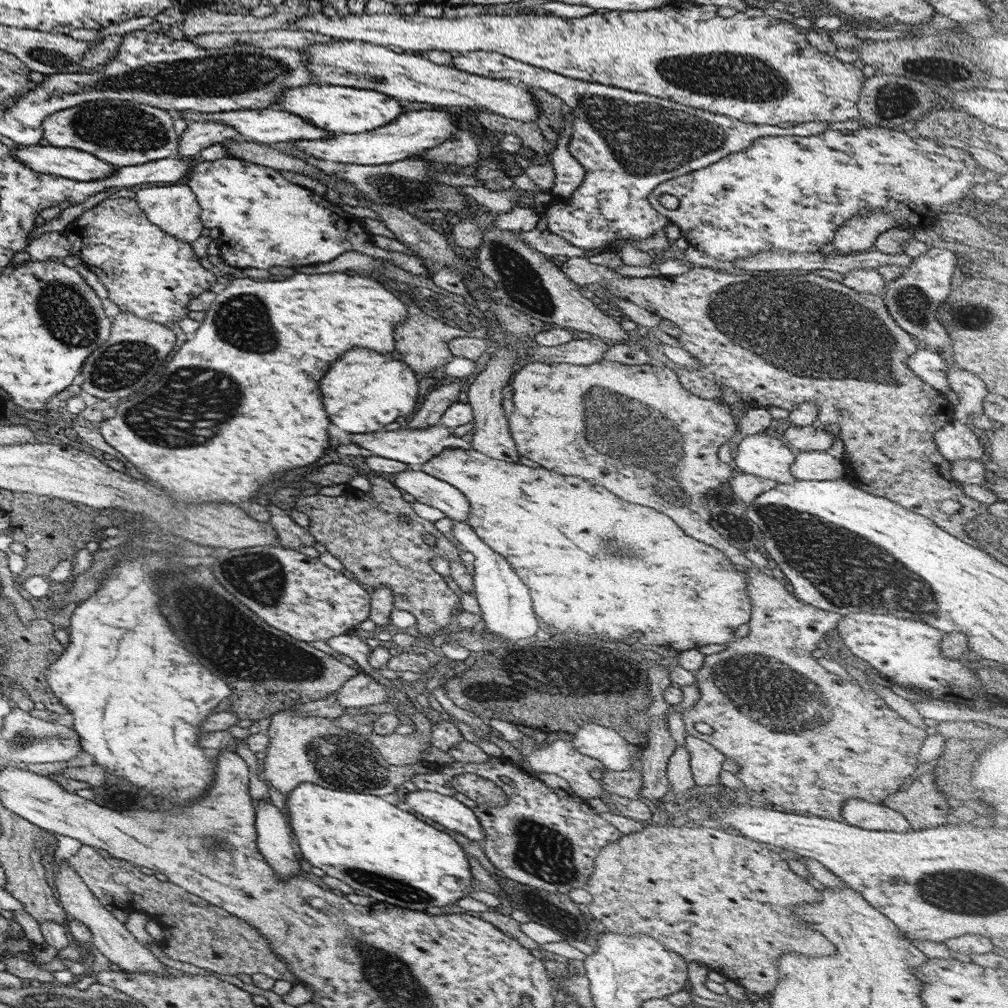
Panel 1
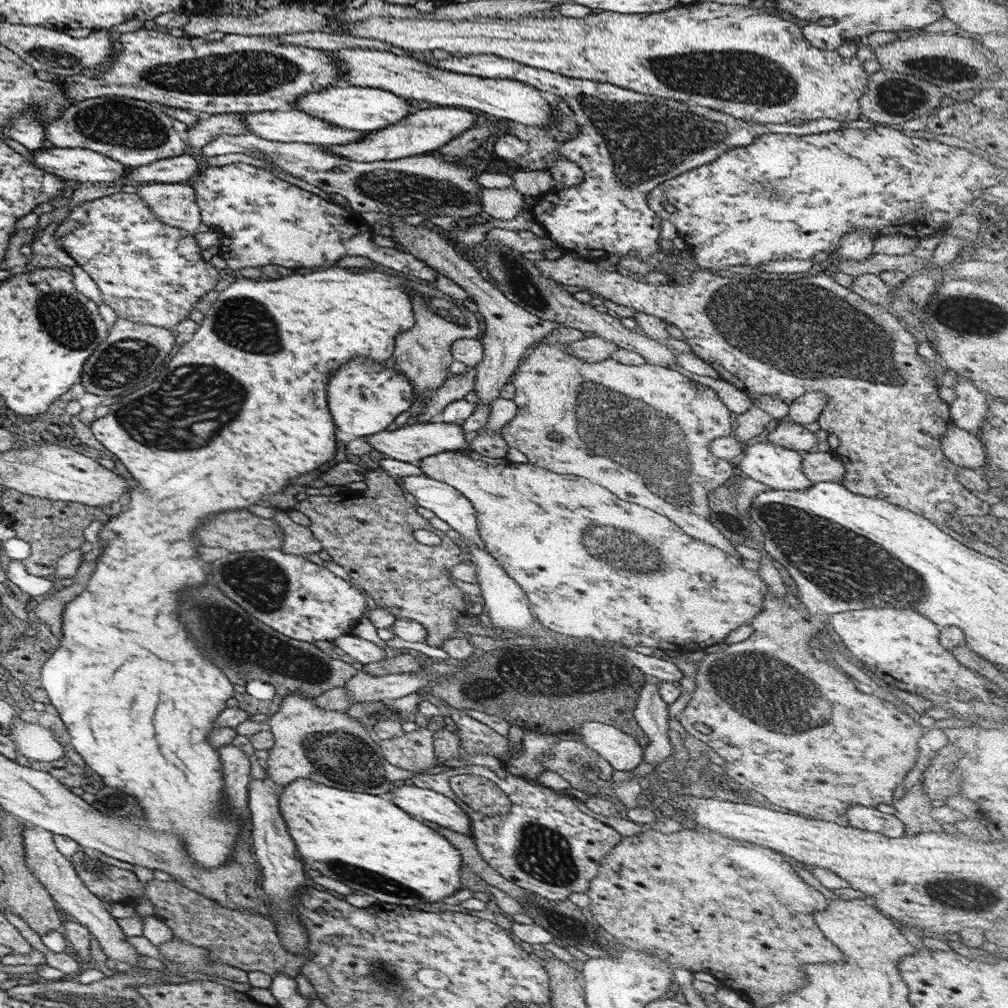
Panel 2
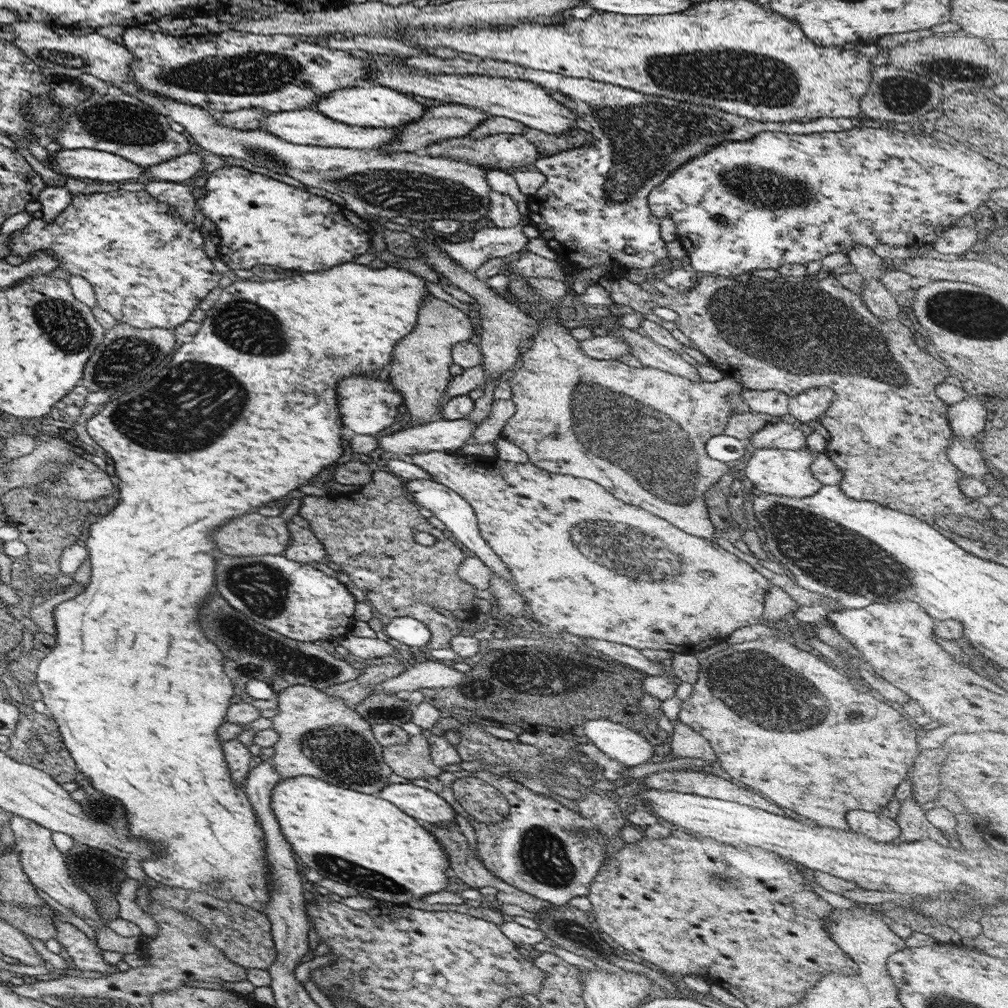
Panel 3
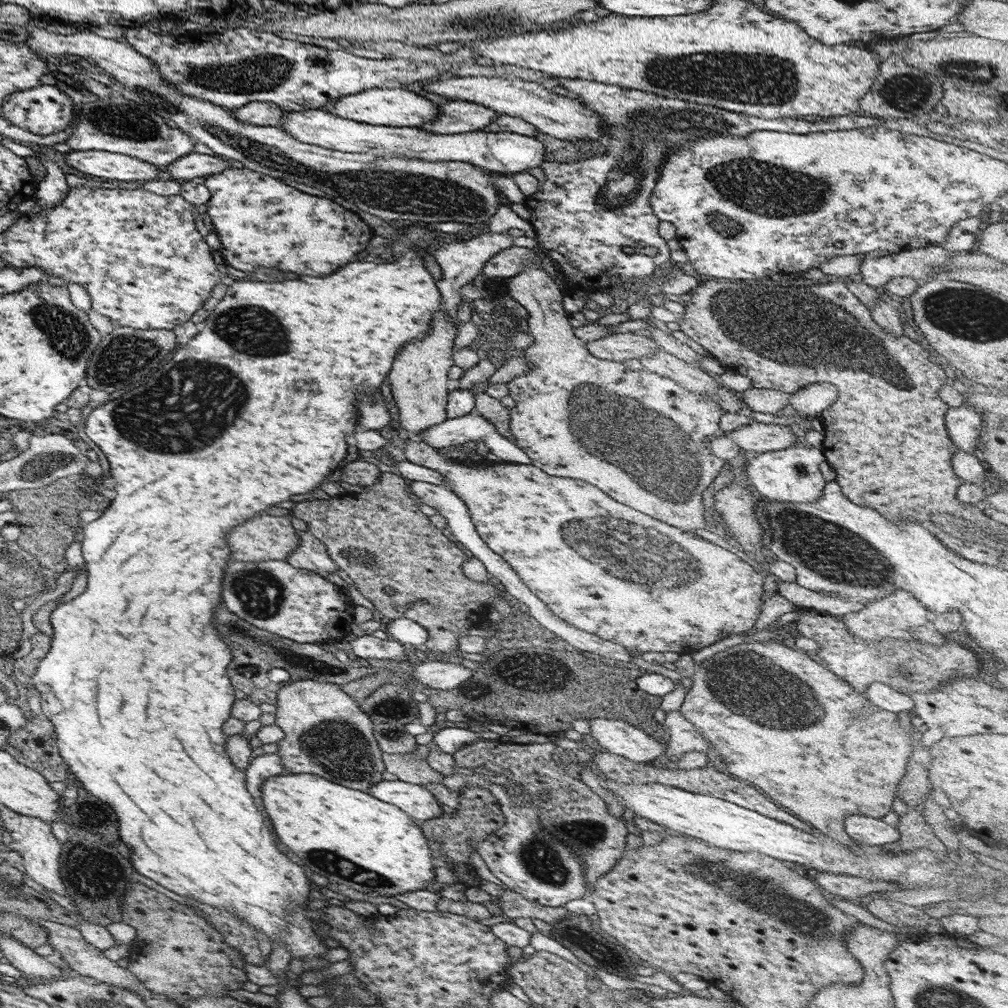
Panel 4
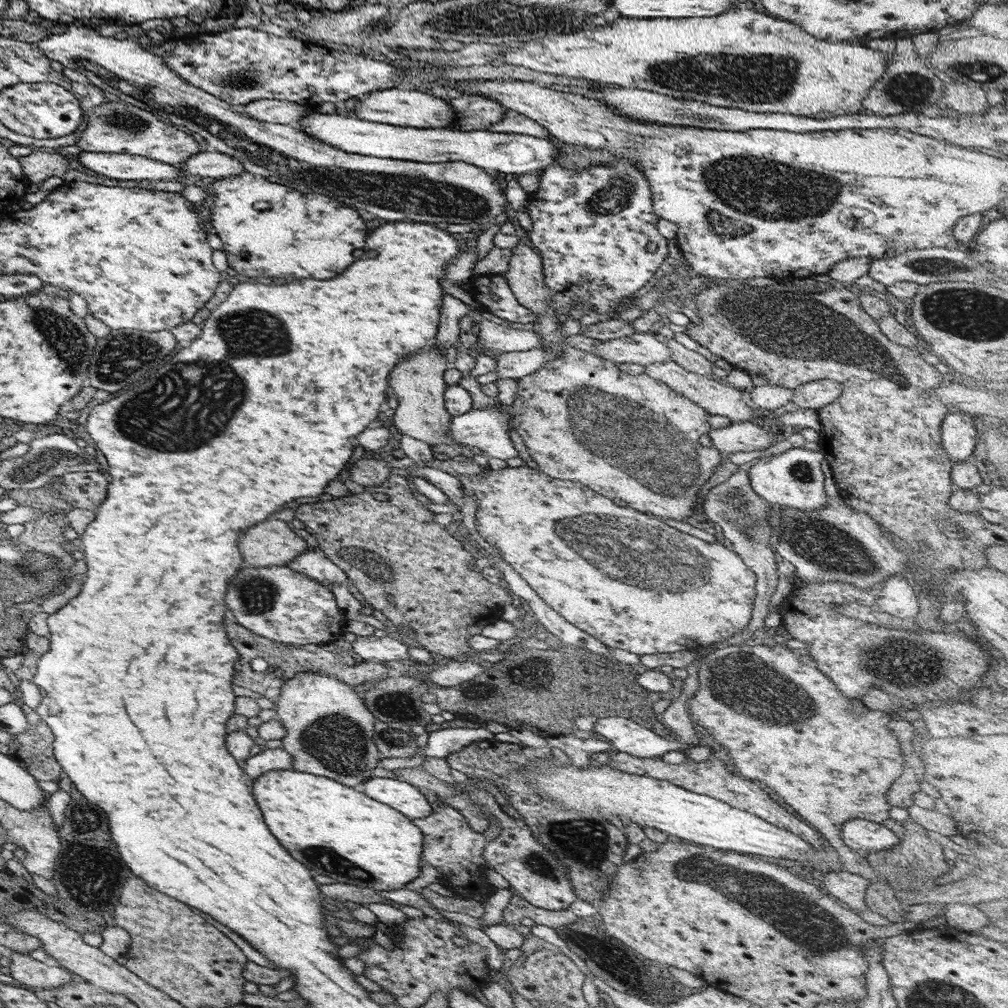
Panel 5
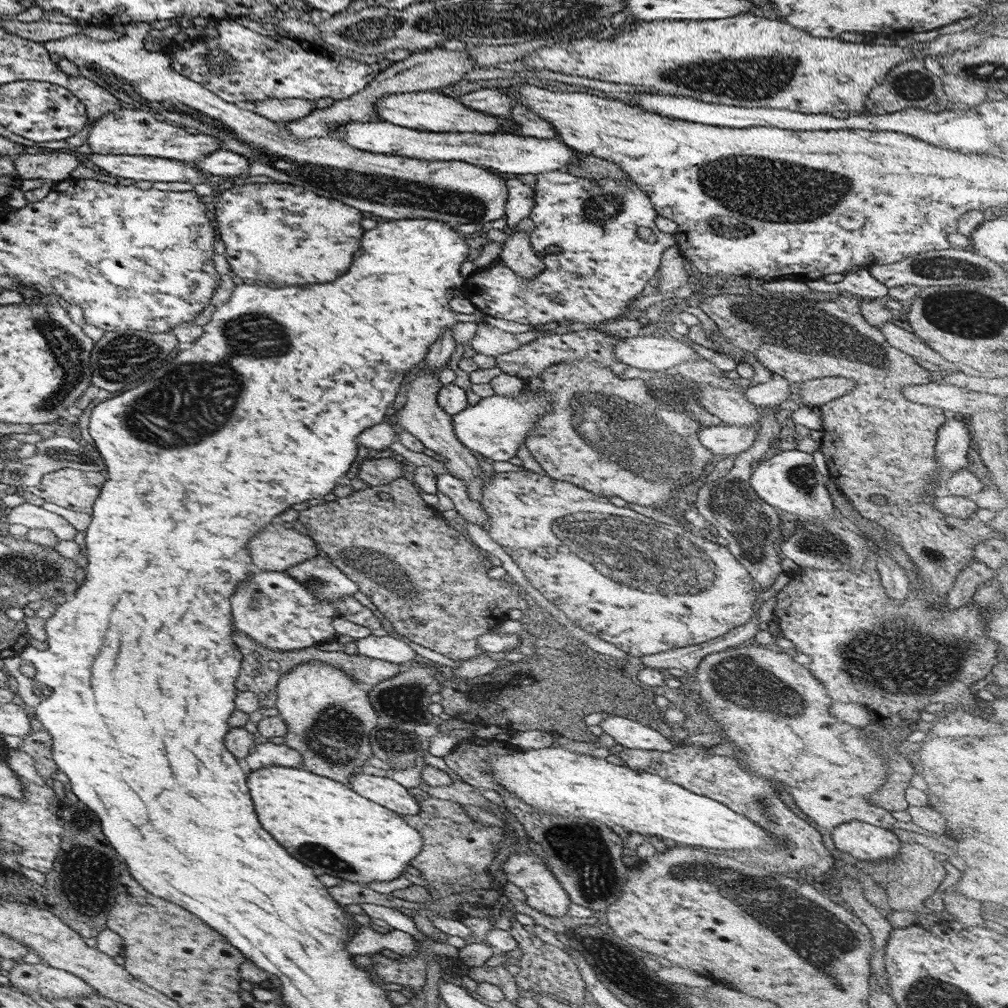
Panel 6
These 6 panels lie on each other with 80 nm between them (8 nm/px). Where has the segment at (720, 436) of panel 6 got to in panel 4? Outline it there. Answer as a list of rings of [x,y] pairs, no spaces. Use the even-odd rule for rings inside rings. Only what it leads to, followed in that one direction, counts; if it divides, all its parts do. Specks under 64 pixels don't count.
[[[755,419],[747,426],[741,426],[733,432],[718,434],[731,439],[742,452],[755,453],[783,450],[792,446],[796,436],[789,428],[773,423],[766,419]]]

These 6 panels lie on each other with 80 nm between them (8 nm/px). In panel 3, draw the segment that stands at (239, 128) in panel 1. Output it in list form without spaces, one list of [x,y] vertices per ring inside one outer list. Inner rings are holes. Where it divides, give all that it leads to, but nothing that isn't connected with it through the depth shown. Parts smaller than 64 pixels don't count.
[[[313,108],[276,113],[267,112],[262,118],[262,126],[259,126],[259,129],[269,131],[271,134],[277,135],[277,138],[285,139],[287,142],[336,149],[374,150],[374,148],[382,148],[396,136],[394,128],[351,126],[327,118]]]

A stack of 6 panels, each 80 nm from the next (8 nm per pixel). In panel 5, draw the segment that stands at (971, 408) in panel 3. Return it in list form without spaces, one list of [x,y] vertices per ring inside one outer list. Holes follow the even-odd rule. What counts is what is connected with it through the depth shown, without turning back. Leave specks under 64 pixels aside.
[[[949,413],[941,424],[941,446],[947,454],[949,463],[959,463],[970,459],[976,441],[979,438],[979,427],[976,417]]]

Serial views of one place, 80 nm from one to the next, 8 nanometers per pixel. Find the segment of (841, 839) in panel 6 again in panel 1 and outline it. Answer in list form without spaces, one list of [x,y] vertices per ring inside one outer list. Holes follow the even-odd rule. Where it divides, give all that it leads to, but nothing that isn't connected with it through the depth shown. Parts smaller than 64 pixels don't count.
[[[850,798],[841,807],[845,823],[863,830],[907,832],[909,823],[894,810],[882,804],[871,804],[860,798]]]

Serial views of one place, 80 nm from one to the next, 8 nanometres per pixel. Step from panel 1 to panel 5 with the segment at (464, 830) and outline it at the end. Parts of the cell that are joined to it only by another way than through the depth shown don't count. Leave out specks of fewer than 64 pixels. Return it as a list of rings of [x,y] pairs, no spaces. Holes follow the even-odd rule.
[[[369,777],[359,785],[358,790],[363,790],[365,796],[397,810],[410,820],[424,817],[432,811],[425,796],[414,786],[397,778]]]

